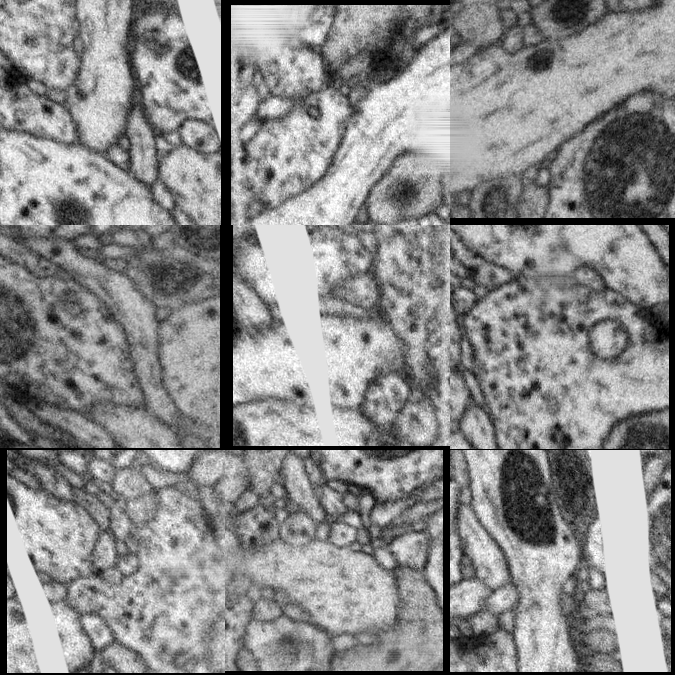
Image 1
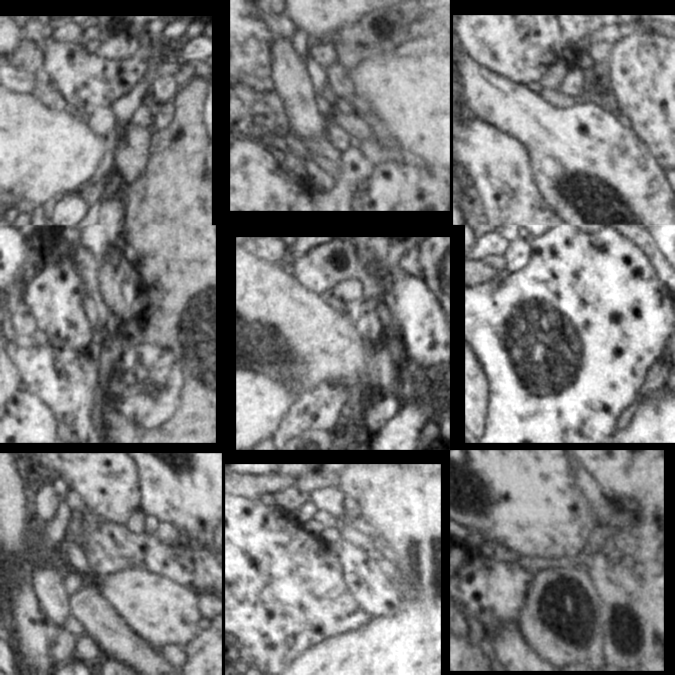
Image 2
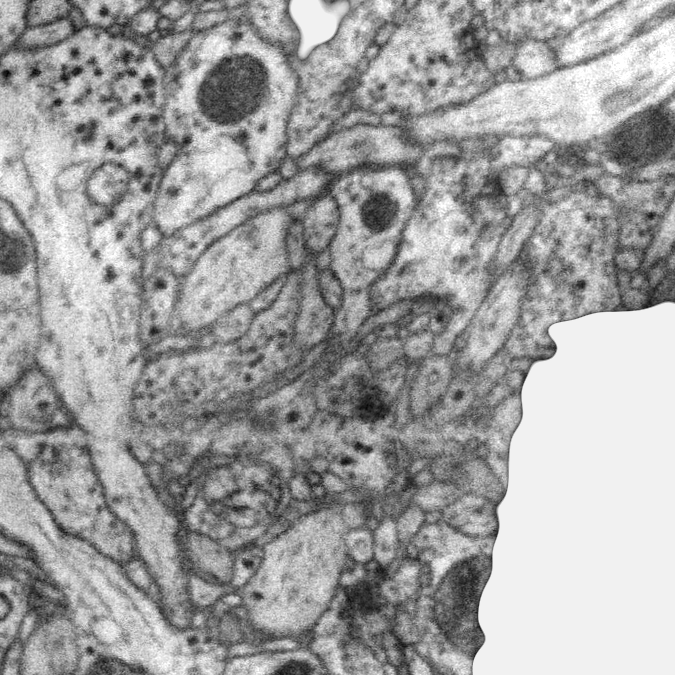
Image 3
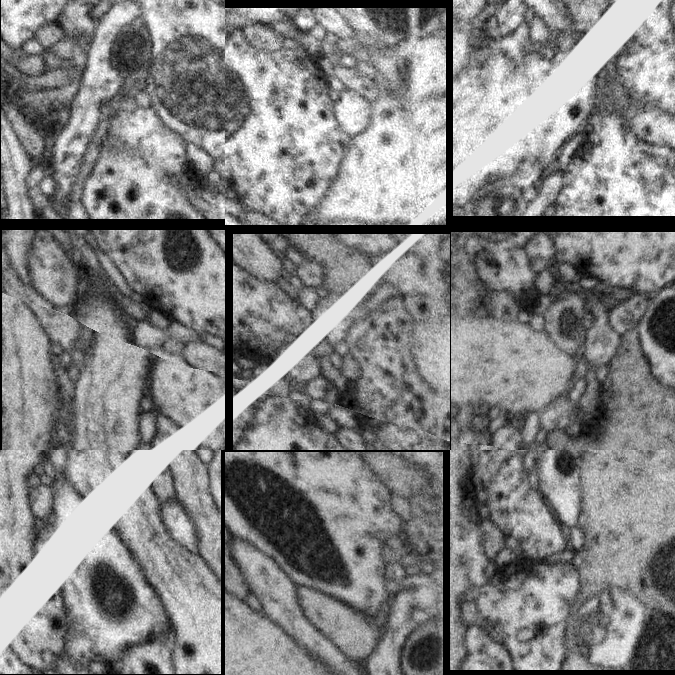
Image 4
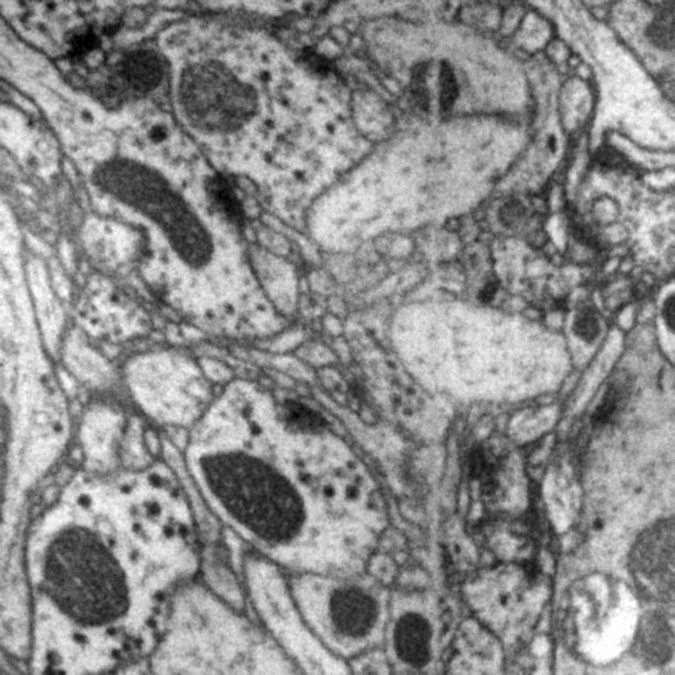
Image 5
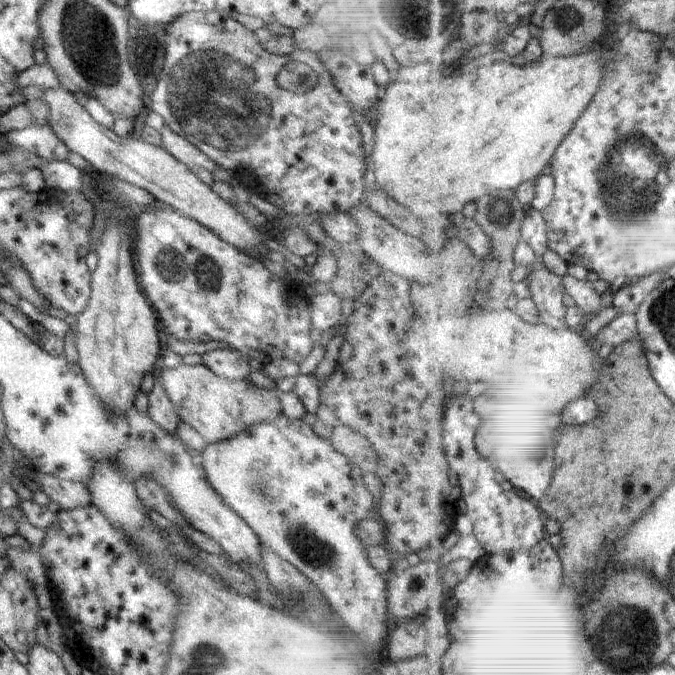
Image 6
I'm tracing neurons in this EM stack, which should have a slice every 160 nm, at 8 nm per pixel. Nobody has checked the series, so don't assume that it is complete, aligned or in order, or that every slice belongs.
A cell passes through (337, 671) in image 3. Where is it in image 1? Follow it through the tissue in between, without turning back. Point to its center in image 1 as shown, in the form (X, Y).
(411, 550)

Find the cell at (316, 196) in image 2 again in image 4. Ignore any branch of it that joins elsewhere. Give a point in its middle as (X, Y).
(318, 509)

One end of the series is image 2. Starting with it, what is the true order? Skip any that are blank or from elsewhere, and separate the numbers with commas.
2, 5, 4, 6, 1, 3

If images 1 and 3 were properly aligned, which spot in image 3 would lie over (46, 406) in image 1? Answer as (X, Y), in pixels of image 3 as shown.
(490, 271)

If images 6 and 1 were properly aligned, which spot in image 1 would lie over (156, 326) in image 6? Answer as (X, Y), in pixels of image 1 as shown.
(137, 104)

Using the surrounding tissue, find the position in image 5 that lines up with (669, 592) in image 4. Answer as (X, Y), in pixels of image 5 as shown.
(647, 583)

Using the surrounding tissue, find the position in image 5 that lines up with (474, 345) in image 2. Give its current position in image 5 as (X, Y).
(10, 577)

